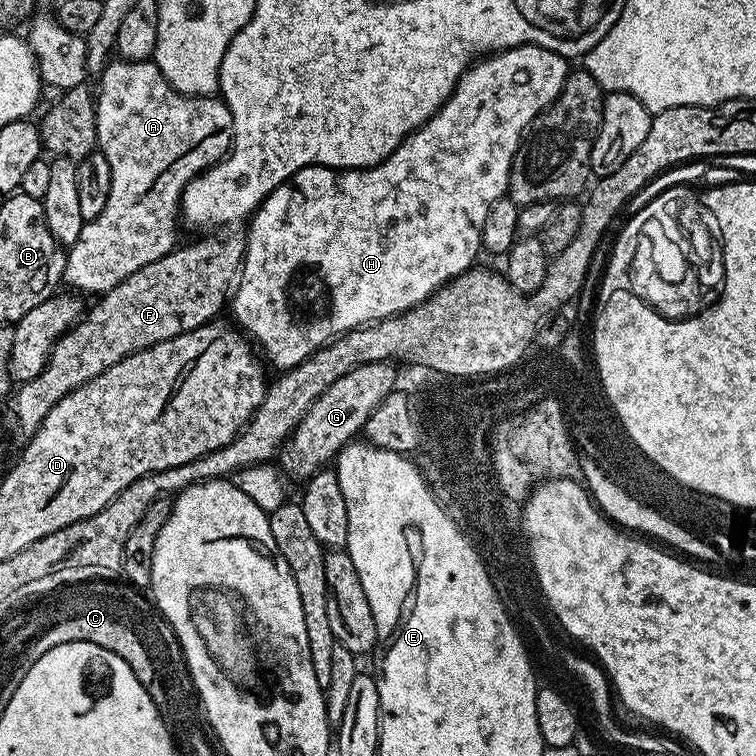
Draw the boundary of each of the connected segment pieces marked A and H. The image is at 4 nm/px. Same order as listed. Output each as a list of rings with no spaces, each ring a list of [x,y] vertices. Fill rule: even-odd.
[[[113,59],[104,68],[104,73],[98,78],[100,84],[100,92],[95,93],[96,97],[96,143],[99,151],[104,153],[106,162],[110,162],[110,198],[106,198],[106,206],[102,209],[102,214],[98,214],[98,218],[87,221],[82,226],[82,234],[78,234],[78,242],[74,242],[67,249],[66,263],[64,266],[63,283],[69,284],[69,289],[75,290],[77,293],[96,292],[95,294],[103,294],[110,291],[114,286],[118,286],[126,278],[130,278],[130,274],[134,274],[134,270],[142,270],[142,266],[150,266],[150,262],[158,262],[158,258],[162,258],[167,252],[177,247],[176,240],[176,220],[181,219],[180,214],[180,196],[184,192],[184,187],[194,179],[195,176],[205,172],[207,168],[212,167],[221,160],[222,157],[232,147],[232,135],[234,134],[234,118],[232,111],[224,105],[223,99],[216,96],[187,96],[181,92],[175,92],[166,82],[166,78],[158,70],[158,66],[152,60],[143,60],[142,62],[134,62],[133,60]]]
[[[523,44],[517,48],[507,48],[504,52],[489,54],[477,59],[464,71],[451,98],[417,132],[411,132],[400,143],[398,150],[394,150],[394,154],[390,154],[382,163],[376,164],[373,168],[349,168],[344,171],[334,168],[303,168],[295,172],[289,180],[279,184],[250,217],[244,245],[244,262],[240,265],[240,279],[236,281],[230,297],[230,312],[232,308],[233,316],[231,319],[251,337],[263,359],[269,365],[272,363],[276,370],[298,366],[320,348],[325,348],[337,336],[410,310],[428,296],[432,296],[443,284],[473,267],[477,263],[476,255],[481,255],[482,252],[480,239],[482,225],[486,223],[486,213],[489,212],[490,206],[494,206],[494,202],[498,202],[498,198],[506,195],[510,166],[522,147],[524,133],[527,132],[533,118],[543,108],[549,108],[554,98],[558,98],[570,71],[568,64],[569,61],[554,50],[546,50],[533,44]]]

